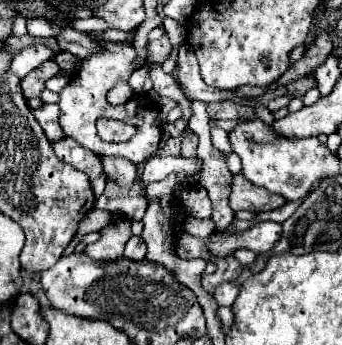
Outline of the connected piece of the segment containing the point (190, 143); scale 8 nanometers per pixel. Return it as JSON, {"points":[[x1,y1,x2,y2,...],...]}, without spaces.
{"points":[[185,133,181,143,181,157,197,157,197,135]]}

